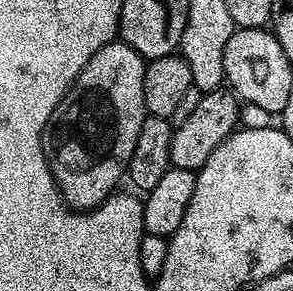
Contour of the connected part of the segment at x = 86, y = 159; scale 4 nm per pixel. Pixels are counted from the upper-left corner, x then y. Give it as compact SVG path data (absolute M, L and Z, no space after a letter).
M122 41L106 43L93 57L89 65L81 69L67 95L47 122L47 130L41 140L49 169L53 173L59 192L69 207L77 211L93 211L116 190L115 187L127 173L129 157L133 157L133 145L137 145L137 133L148 114L145 109L145 69L147 63L129 44Z

